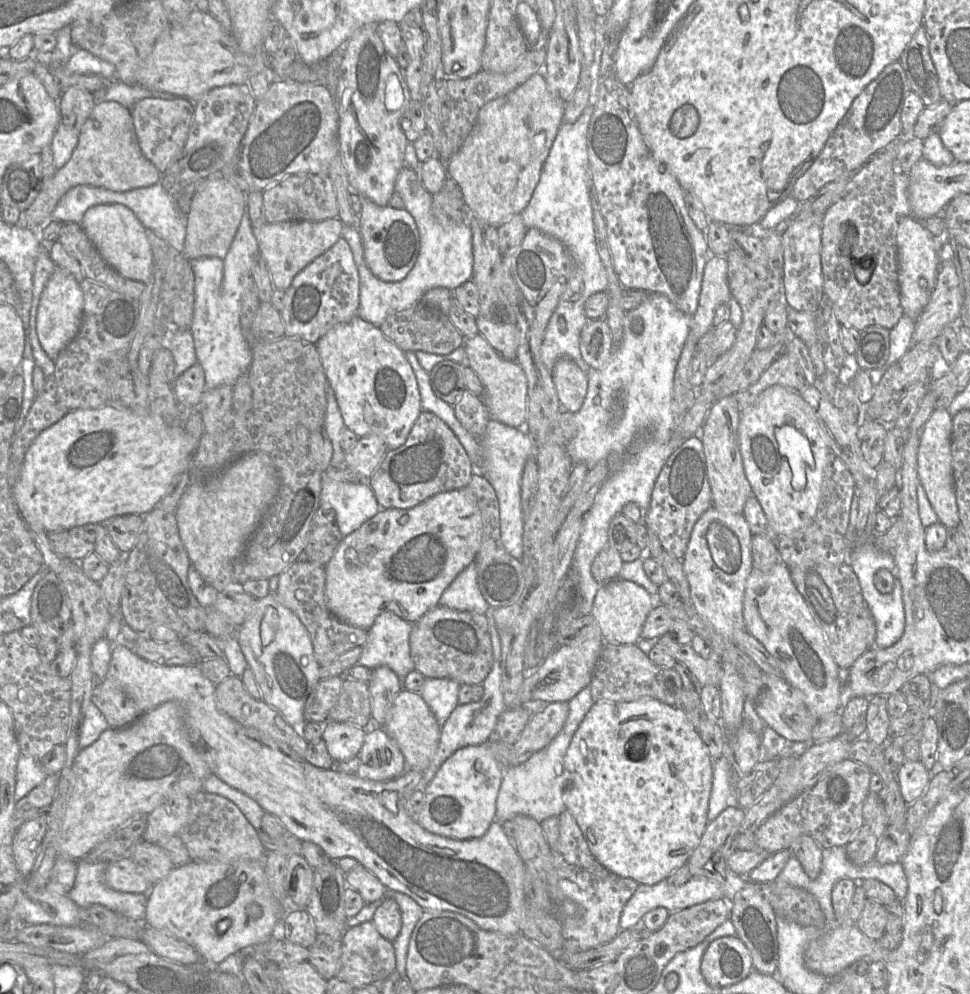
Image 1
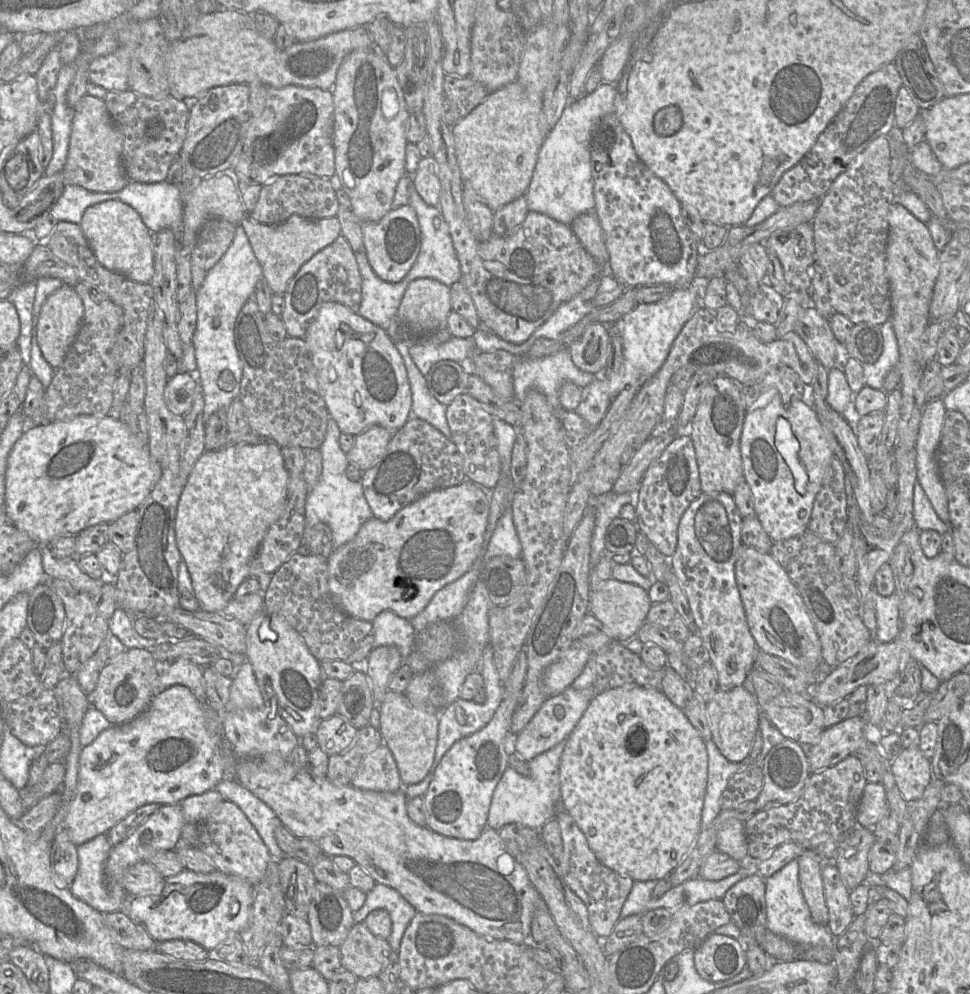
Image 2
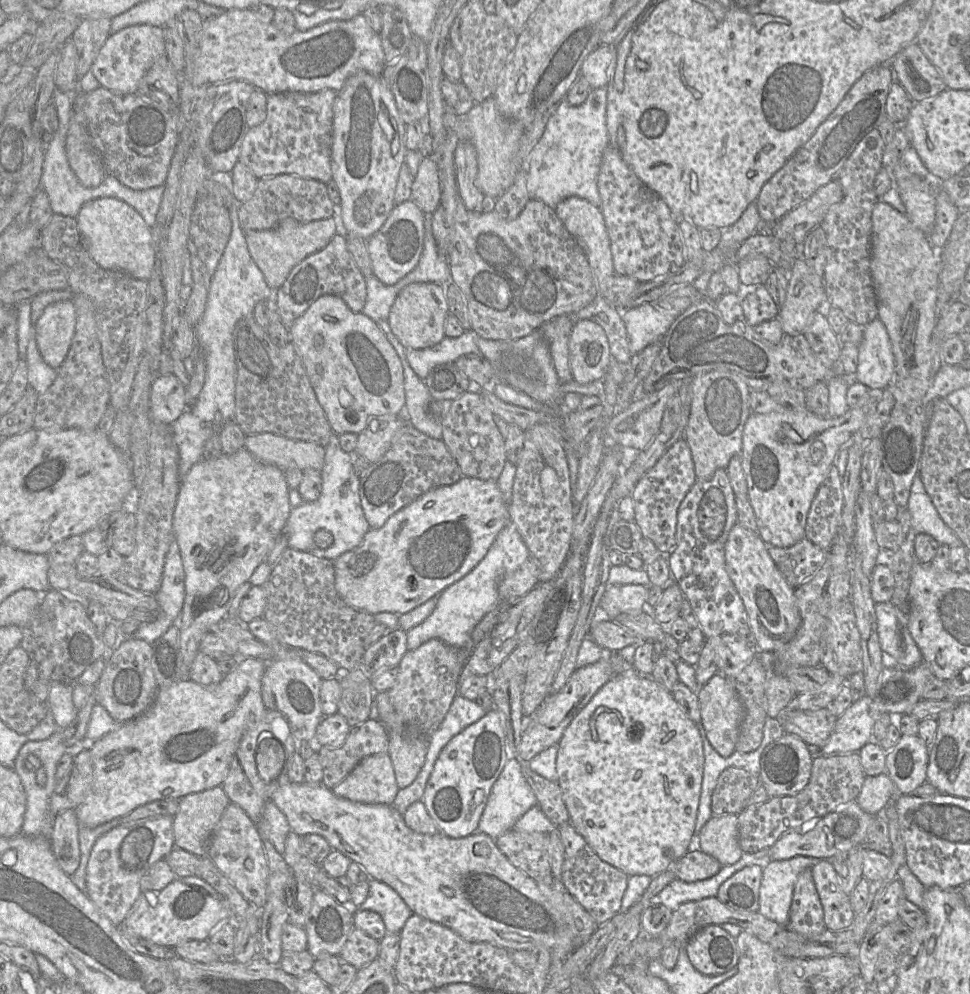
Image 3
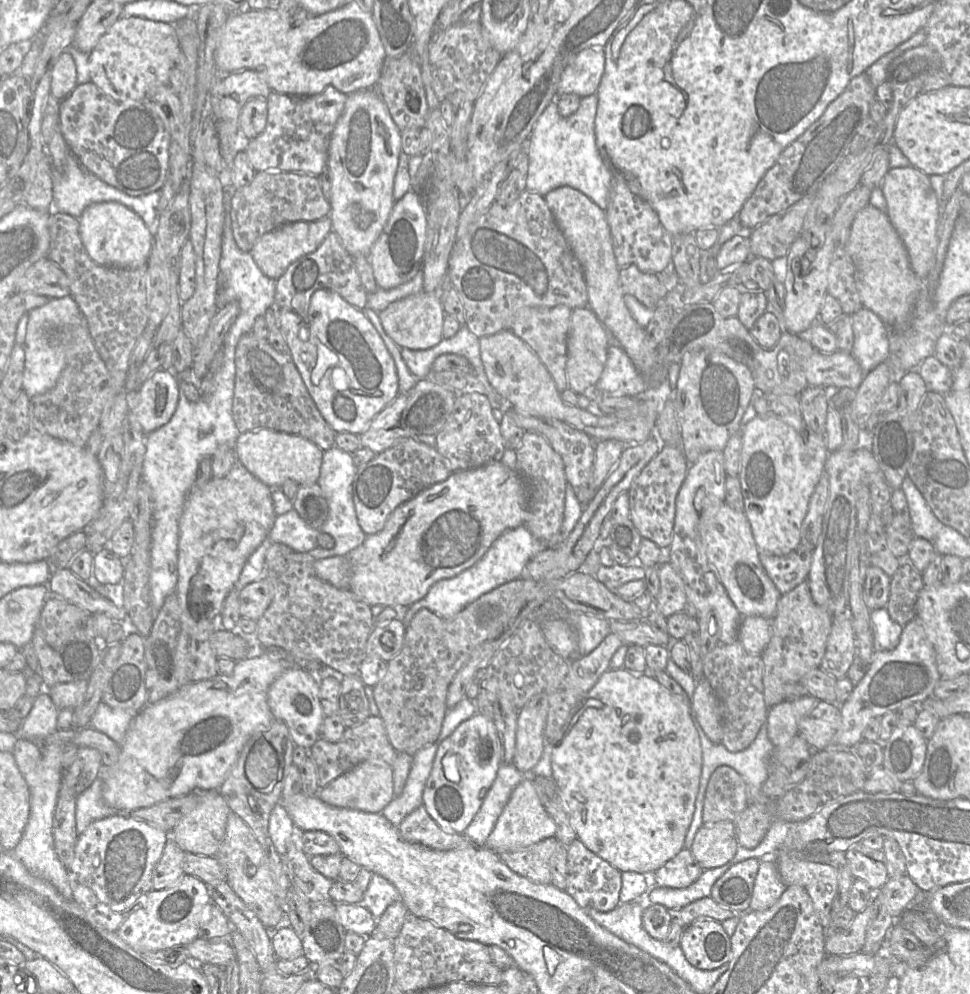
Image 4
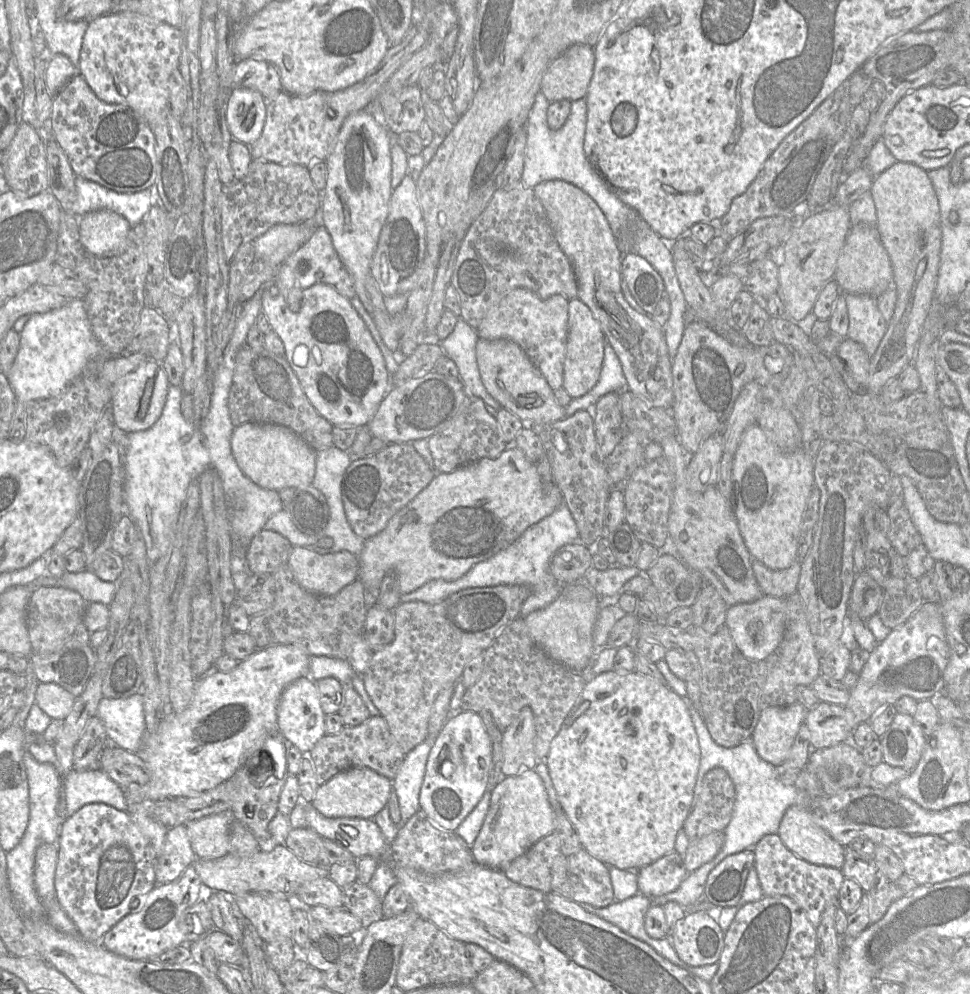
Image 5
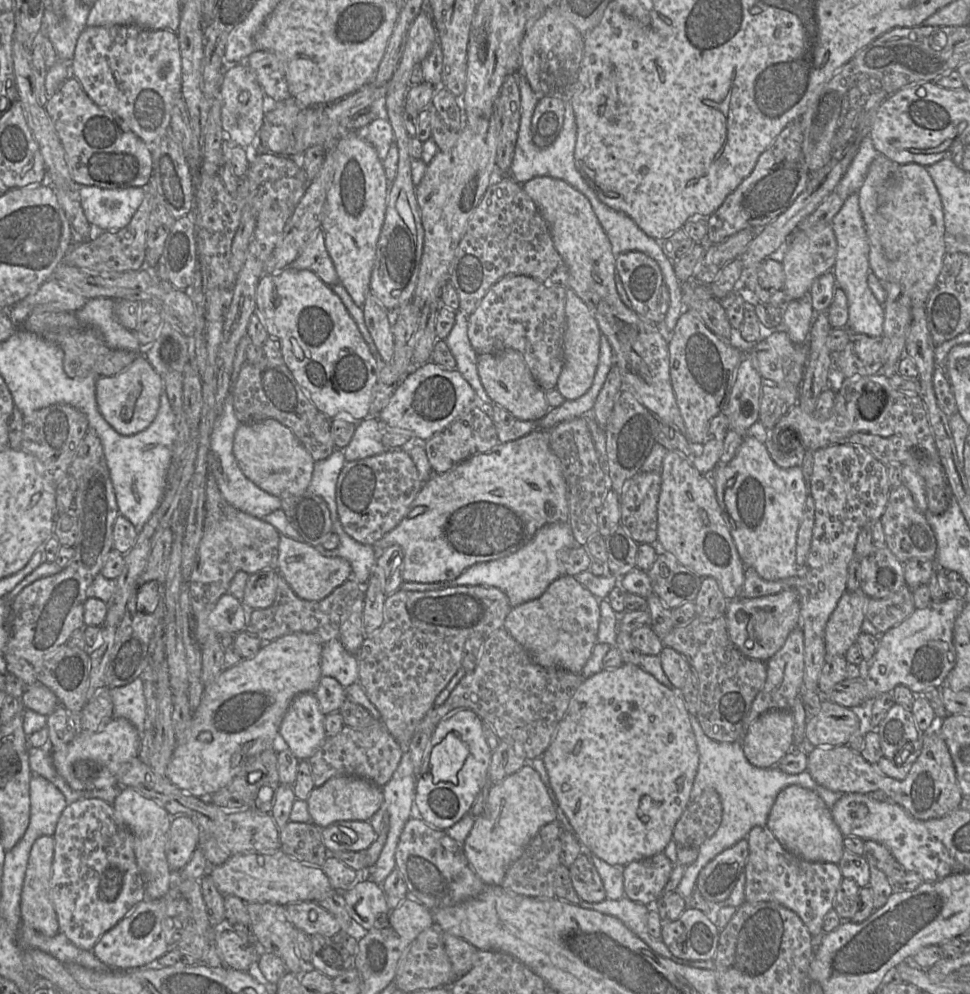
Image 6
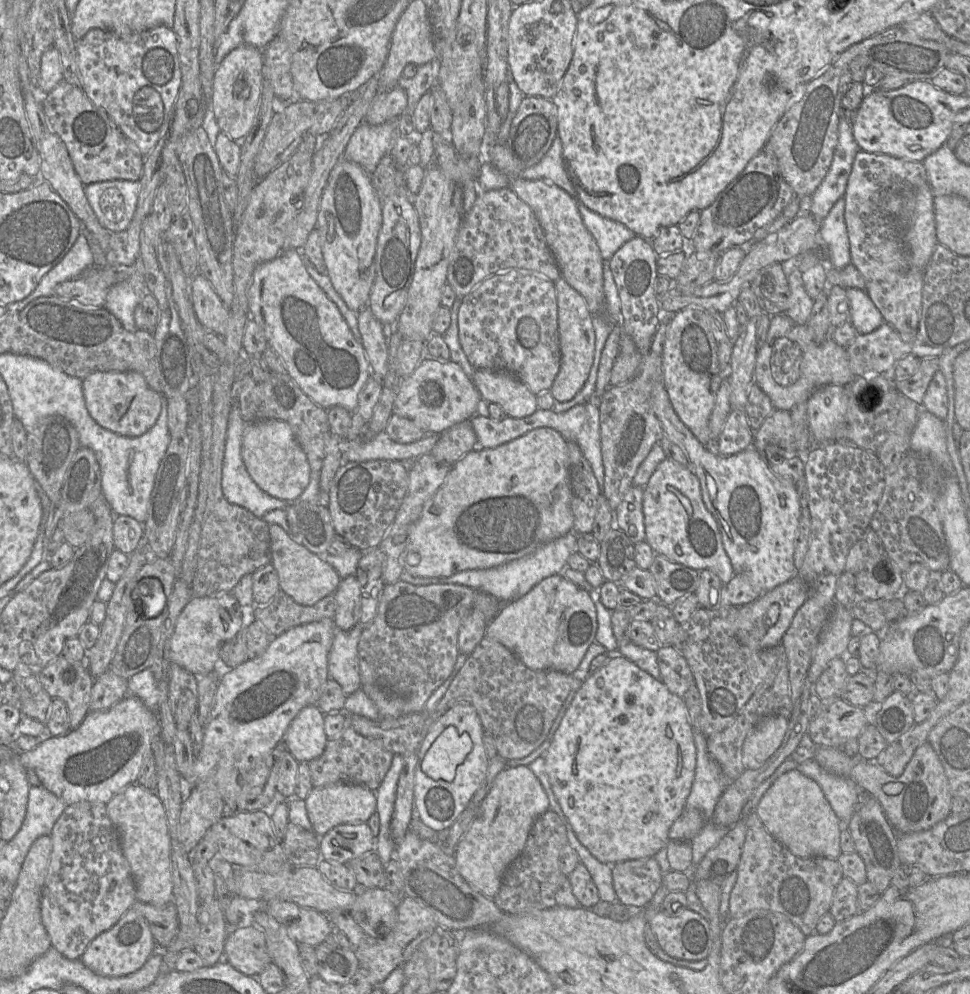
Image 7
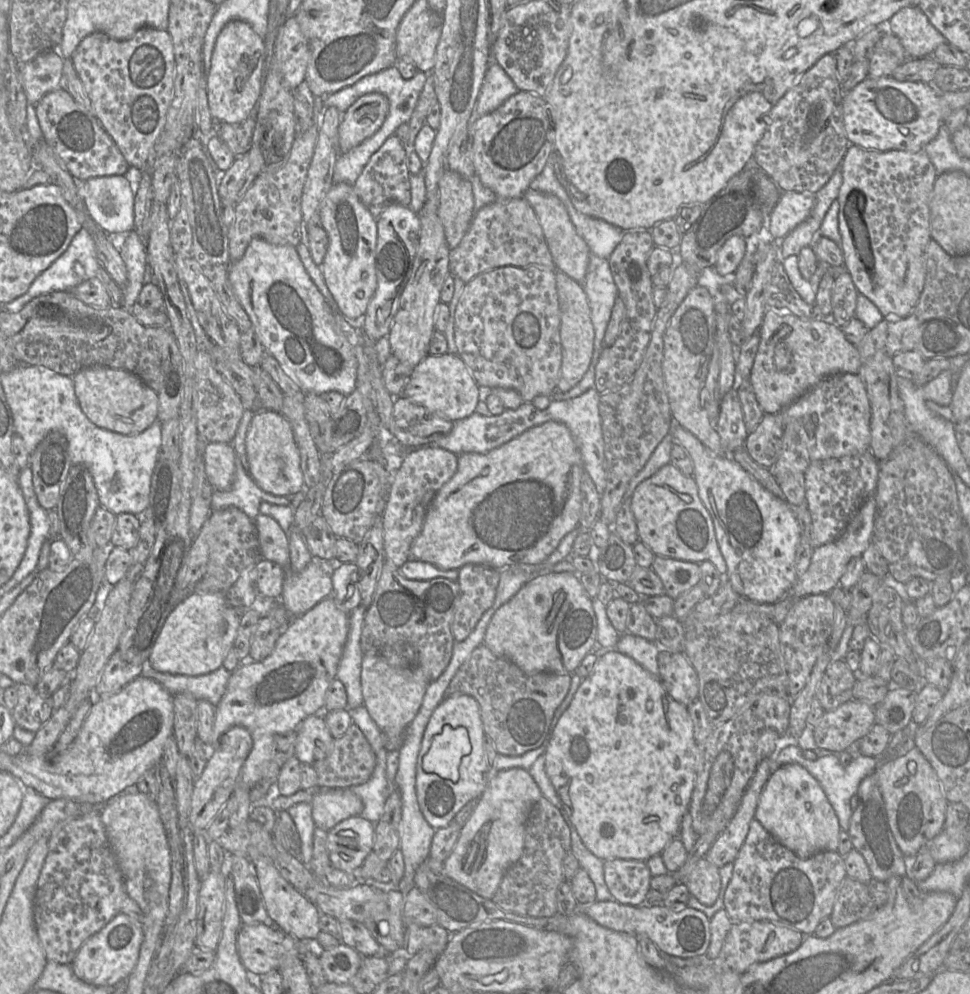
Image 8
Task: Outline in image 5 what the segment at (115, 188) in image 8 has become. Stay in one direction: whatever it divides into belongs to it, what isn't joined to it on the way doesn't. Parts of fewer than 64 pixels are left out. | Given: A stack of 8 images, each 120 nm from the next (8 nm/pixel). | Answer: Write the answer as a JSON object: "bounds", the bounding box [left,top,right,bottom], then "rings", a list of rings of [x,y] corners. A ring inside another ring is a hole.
{"bounds":[70,176,150,227],"rings":[[[75,176],[76,198],[70,212],[76,217],[109,210],[124,217],[131,227],[143,222],[149,209],[150,189],[135,193],[119,193],[95,182]]]}

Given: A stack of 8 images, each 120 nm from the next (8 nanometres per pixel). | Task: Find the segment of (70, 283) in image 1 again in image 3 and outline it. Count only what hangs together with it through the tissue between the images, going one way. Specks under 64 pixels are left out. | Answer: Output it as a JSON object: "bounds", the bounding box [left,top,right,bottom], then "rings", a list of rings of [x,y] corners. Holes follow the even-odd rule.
{"bounds":[37,300,76,370],"rings":[[[72,300],[49,305],[37,324],[37,345],[43,360],[59,370],[69,352],[76,328]]]}

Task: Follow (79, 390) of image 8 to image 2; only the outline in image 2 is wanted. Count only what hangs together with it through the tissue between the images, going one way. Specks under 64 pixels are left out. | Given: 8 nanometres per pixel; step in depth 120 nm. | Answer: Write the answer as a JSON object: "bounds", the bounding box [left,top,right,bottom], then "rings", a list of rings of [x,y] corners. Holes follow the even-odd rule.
{"bounds":[164,372,201,416],"rings":[[[178,372],[169,378],[164,391],[164,399],[168,409],[180,416],[185,416],[192,407],[195,395],[201,385],[187,372]]]}

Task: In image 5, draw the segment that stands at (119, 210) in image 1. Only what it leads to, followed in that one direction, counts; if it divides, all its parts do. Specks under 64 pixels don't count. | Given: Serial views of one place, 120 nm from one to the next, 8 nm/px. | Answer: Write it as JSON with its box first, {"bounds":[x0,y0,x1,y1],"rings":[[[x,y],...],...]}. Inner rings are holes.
{"bounds":[78,210,131,256],"rings":[[[98,210],[78,218],[80,241],[90,253],[115,256],[126,250],[131,226],[121,215],[109,210]]]}

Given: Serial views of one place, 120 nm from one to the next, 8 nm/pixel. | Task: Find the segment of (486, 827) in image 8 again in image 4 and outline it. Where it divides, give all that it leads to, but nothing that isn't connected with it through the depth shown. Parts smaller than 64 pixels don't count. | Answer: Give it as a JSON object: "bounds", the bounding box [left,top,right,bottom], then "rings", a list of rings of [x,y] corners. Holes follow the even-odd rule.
{"bounds":[485,776,556,853],"rings":[[[526,776],[513,790],[509,801],[497,819],[485,846],[496,853],[515,851],[529,847],[549,837],[555,837],[556,825],[542,805],[535,790],[532,777]]]}

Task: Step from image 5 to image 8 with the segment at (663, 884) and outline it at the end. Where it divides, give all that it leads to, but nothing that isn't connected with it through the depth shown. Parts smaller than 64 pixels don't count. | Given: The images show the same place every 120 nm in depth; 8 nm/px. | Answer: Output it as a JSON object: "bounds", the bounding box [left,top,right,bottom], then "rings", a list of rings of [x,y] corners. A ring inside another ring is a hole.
{"bounds":[604,859,651,906],"rings":[[[610,859],[604,861],[604,880],[614,901],[641,906],[650,891],[651,872],[645,861]]]}

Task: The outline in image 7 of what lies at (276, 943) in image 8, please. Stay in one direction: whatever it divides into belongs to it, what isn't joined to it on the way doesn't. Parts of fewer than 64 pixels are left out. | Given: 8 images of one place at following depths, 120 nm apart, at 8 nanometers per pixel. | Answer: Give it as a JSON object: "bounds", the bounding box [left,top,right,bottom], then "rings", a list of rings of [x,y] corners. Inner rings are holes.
{"bounds":[224,927,272,977],"rings":[[[229,927],[224,956],[234,969],[249,977],[259,976],[272,962],[264,934],[253,927]]]}

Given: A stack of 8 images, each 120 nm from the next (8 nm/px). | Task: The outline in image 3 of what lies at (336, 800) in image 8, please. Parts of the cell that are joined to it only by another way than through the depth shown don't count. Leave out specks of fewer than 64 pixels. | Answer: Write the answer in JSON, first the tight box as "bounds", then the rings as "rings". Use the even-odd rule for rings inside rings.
{"bounds":[331,754,399,805],"rings":[[[389,754],[364,758],[331,790],[354,802],[392,805],[399,788]]]}

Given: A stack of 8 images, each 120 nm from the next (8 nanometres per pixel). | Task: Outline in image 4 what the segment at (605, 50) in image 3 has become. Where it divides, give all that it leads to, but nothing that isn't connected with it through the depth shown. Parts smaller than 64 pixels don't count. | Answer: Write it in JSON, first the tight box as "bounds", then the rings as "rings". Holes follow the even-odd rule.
{"bounds":[557,48,605,98],"rings":[[[603,48],[580,51],[564,69],[557,87],[557,96],[577,94],[581,98],[597,93],[605,69]]]}

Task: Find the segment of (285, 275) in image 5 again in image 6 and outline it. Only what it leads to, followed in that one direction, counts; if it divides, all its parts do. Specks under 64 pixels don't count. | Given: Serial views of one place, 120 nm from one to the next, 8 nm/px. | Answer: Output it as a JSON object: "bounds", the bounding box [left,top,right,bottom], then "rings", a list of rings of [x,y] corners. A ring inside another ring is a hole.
{"bounds":[291,229,340,285],"rings":[[[321,229],[315,233],[291,267],[297,270],[310,270],[327,285],[340,283],[334,264],[327,252],[324,233]]]}

